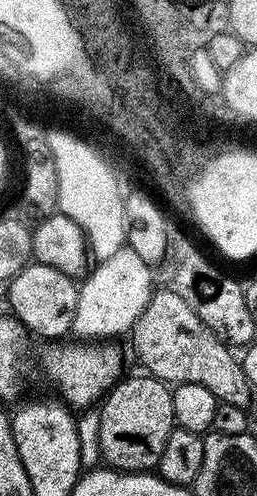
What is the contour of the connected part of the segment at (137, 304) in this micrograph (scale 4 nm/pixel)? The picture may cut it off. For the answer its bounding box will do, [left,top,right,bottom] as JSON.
[73,246,153,338]

